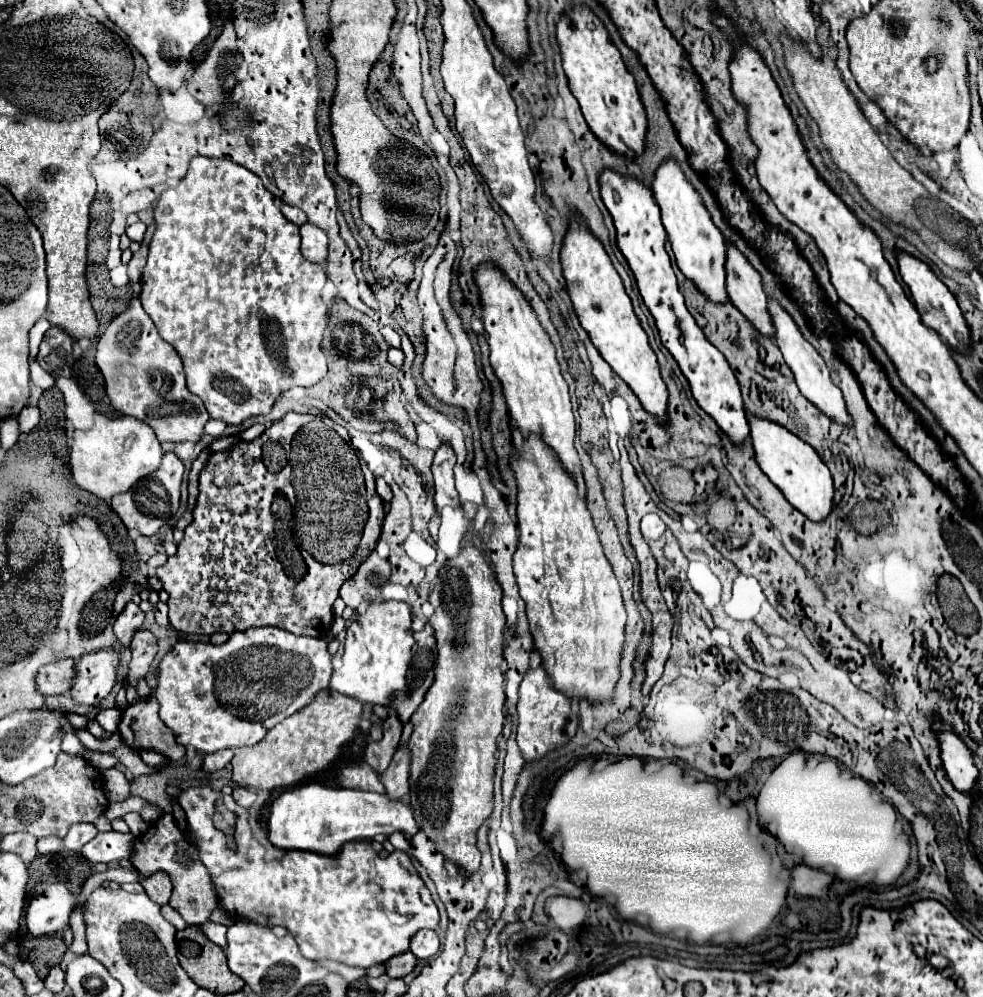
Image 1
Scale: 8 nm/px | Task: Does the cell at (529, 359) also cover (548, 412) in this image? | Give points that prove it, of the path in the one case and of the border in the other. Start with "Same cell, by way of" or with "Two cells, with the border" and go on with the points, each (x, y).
Same cell, by way of (537, 387)

